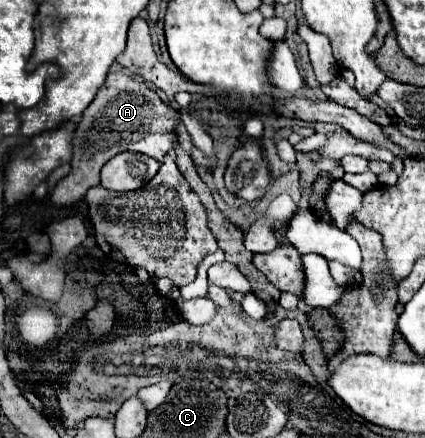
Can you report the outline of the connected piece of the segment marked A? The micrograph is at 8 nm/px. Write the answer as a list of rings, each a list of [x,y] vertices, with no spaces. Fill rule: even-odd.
[[[109,73],[105,83],[99,87],[91,105],[83,111],[75,133],[75,153],[71,159],[71,173],[63,177],[51,191],[51,201],[59,205],[73,205],[85,197],[85,193],[99,185],[101,167],[121,151],[139,151],[157,161],[175,143],[177,123],[169,115],[167,103],[161,101],[157,91],[145,81],[137,81],[125,73]]]

